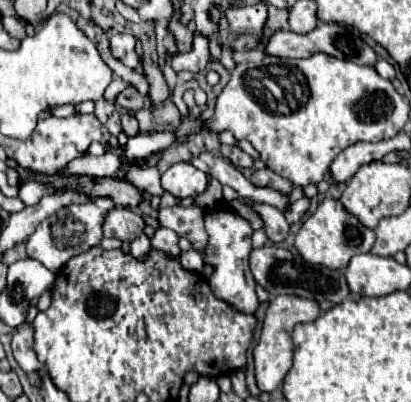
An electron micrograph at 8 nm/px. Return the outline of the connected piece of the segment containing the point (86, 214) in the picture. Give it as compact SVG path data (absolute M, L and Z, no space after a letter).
M95 198L85 204L71 204L57 210L53 216L45 218L37 226L37 230L27 238L27 256L43 262L49 270L59 272L73 256L87 252L103 240L105 214L113 208L115 206L109 198Z

